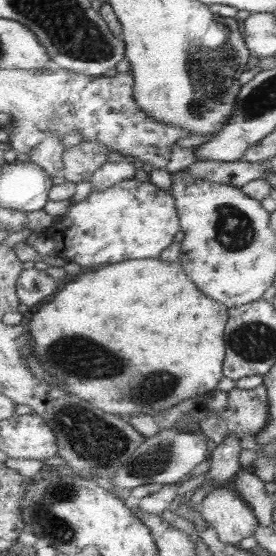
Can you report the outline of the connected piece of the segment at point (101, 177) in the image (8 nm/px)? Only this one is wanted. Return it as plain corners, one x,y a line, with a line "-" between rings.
111,158
90,179
91,191
105,191
113,185
135,177
137,167
130,158

